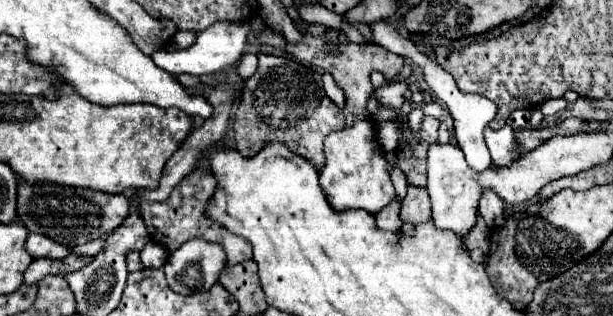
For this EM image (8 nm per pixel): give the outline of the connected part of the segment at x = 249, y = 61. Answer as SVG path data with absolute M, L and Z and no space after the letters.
M243 55L239 65L235 67L235 73L241 77L241 79L249 79L257 69L257 57L255 55Z

